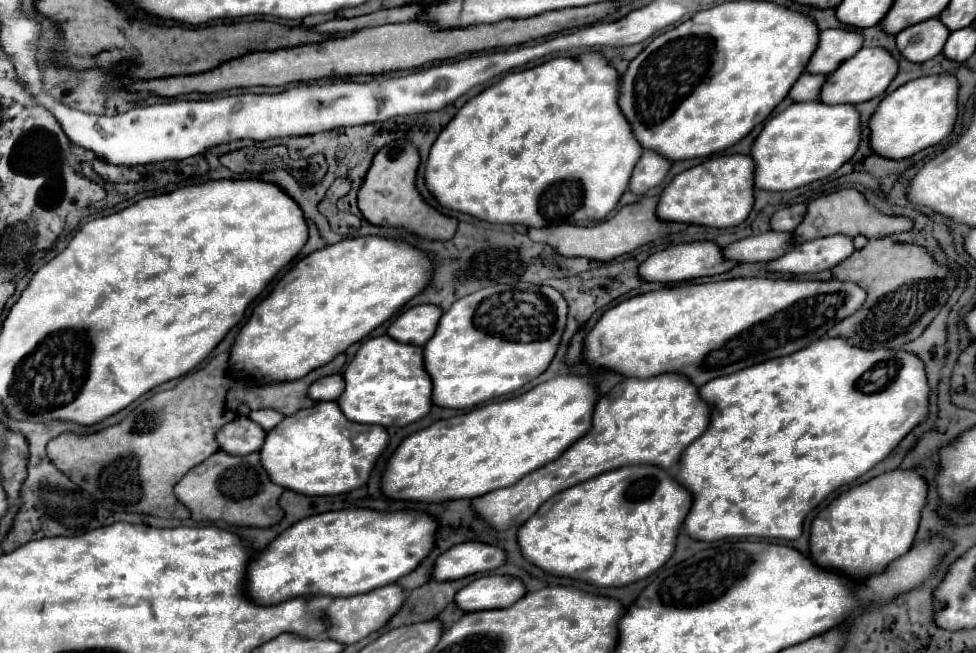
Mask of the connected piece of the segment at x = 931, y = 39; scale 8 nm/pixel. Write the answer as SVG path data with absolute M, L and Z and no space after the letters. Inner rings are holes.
M931 18L905 28L895 36L895 42L903 58L907 58L909 62L921 64L941 54L943 44L947 42L947 36L949 36L949 30L941 24L941 20Z

